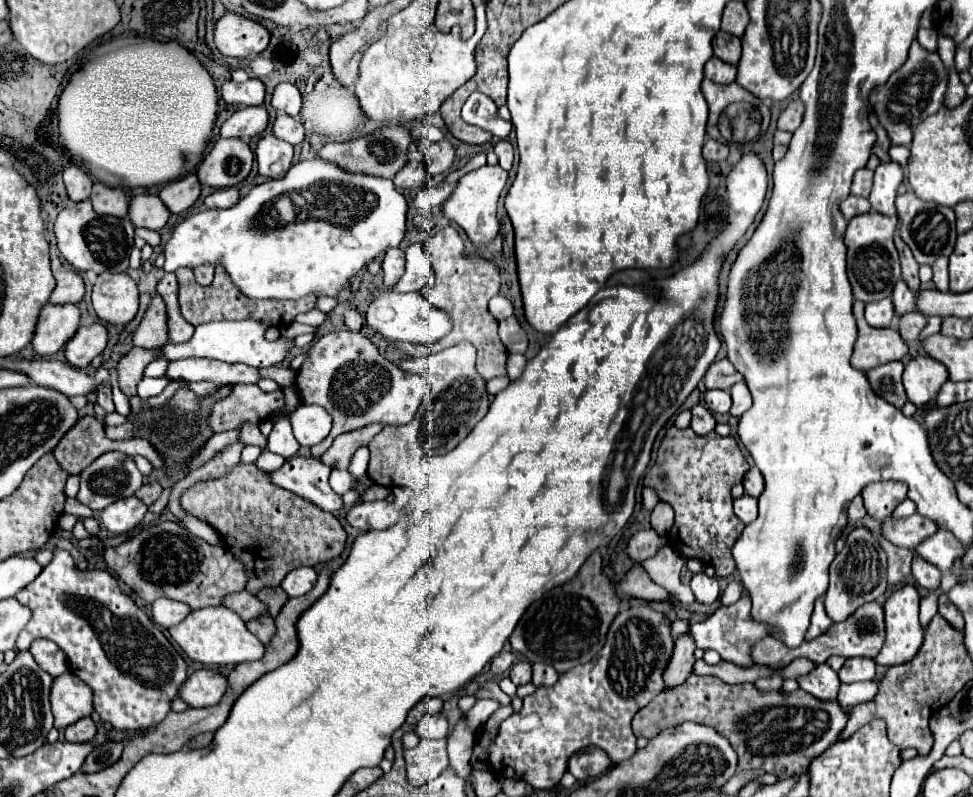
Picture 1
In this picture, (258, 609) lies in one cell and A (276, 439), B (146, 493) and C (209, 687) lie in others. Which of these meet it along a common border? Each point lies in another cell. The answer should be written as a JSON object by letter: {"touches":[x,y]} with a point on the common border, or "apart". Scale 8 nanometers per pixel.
{"A":"apart","B":"apart","C":"apart"}

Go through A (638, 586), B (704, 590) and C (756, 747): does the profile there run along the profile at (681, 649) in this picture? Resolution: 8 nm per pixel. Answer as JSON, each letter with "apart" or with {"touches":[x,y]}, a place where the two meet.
{"A":"apart","B":"apart","C":{"touches":[681,684]}}

